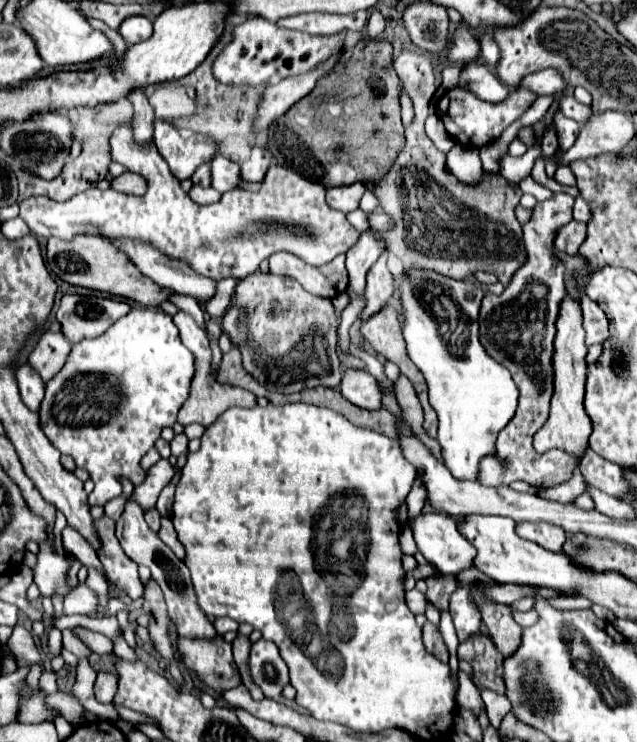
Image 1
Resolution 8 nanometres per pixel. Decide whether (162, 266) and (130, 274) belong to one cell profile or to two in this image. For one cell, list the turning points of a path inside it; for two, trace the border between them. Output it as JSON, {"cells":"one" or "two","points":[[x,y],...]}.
{"cells":"two","points":[[127,255],[131,262],[134,262],[139,267],[139,270],[142,270],[143,274],[151,278],[155,284],[164,286]]}

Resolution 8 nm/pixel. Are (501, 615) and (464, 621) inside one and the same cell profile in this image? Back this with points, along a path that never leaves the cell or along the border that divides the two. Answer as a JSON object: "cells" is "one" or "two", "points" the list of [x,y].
{"cells":"two","points":[[471,587],[470,595],[472,597],[472,601],[476,603],[479,612],[481,613],[483,628]]}

